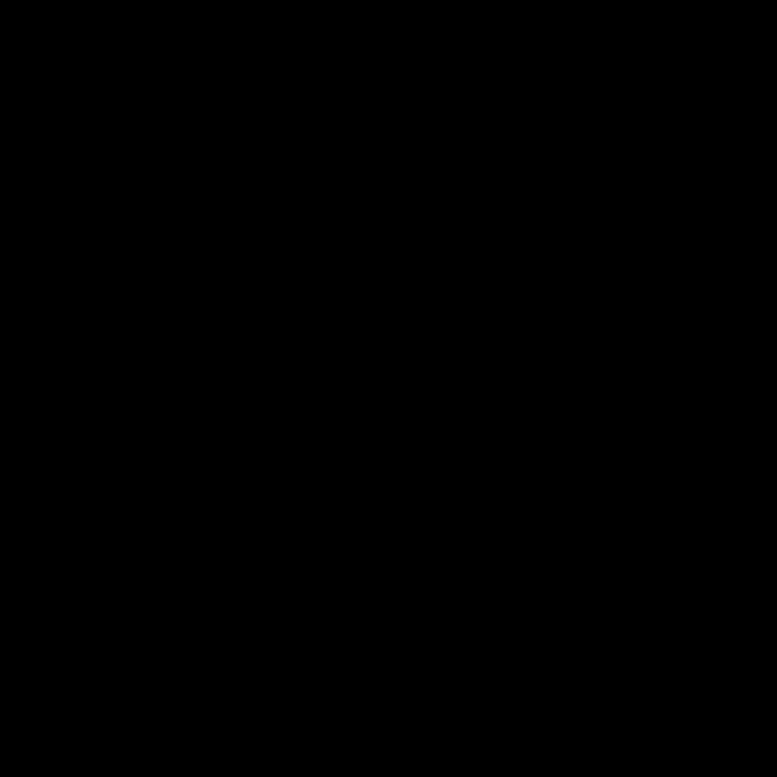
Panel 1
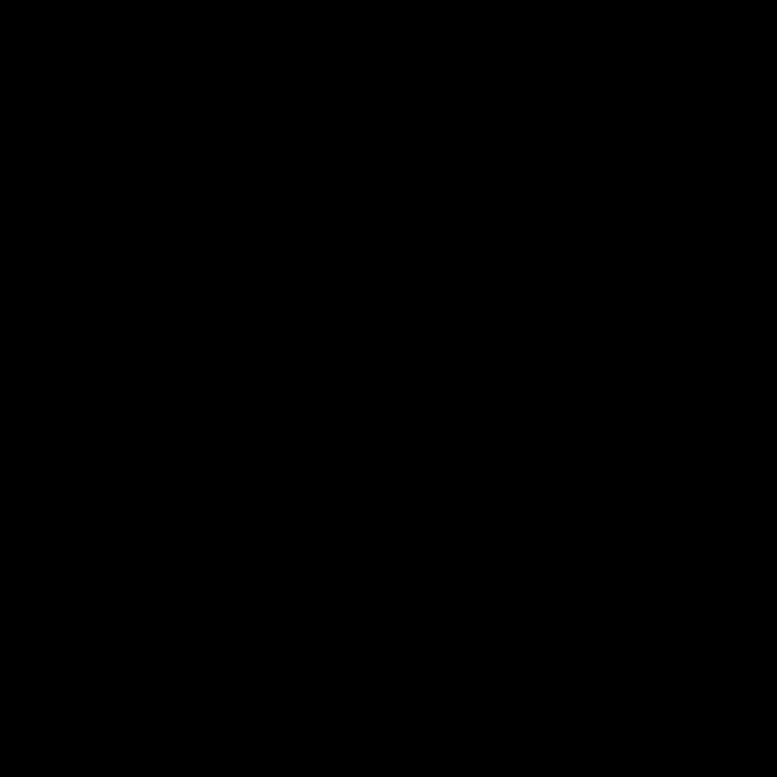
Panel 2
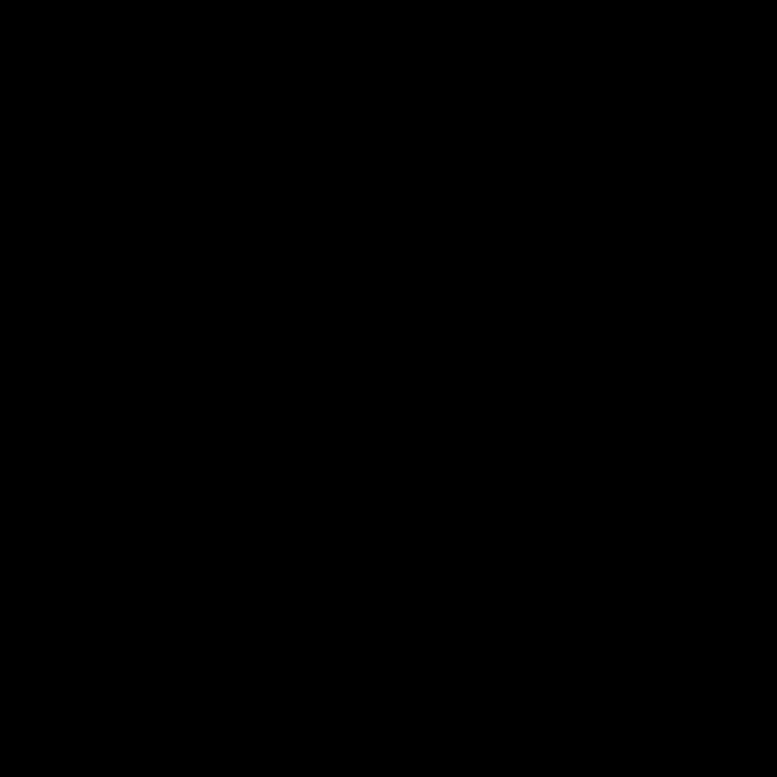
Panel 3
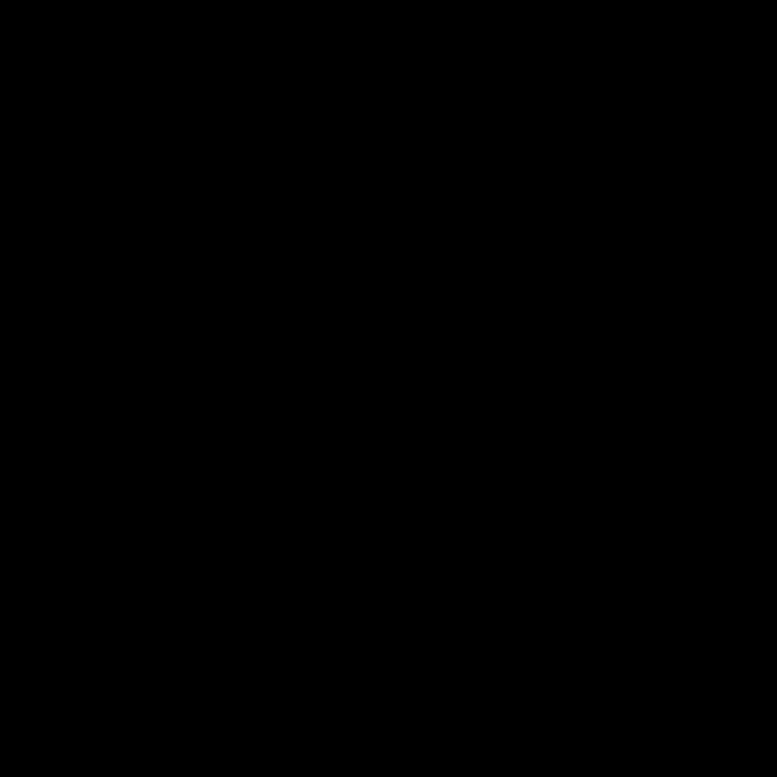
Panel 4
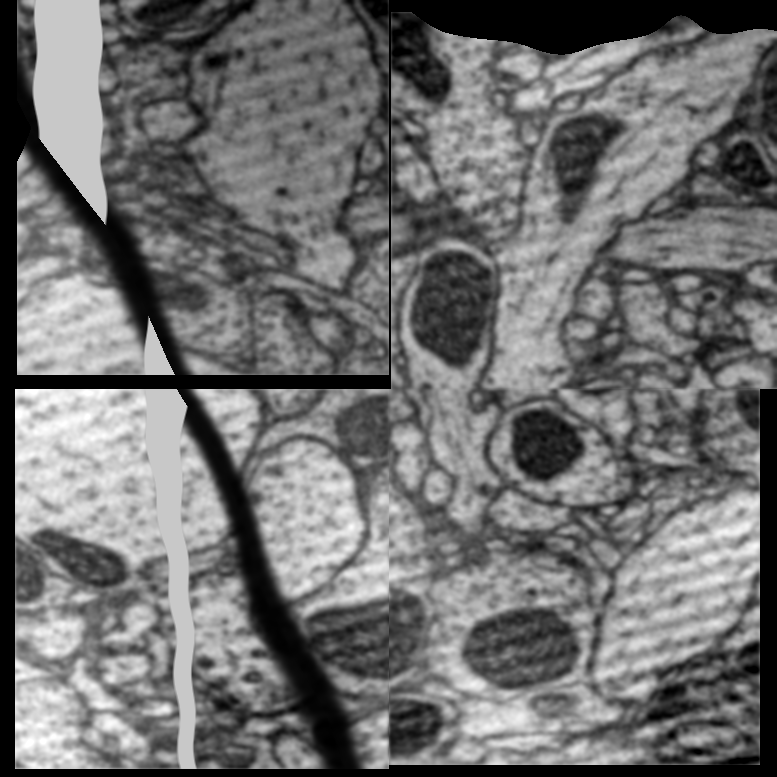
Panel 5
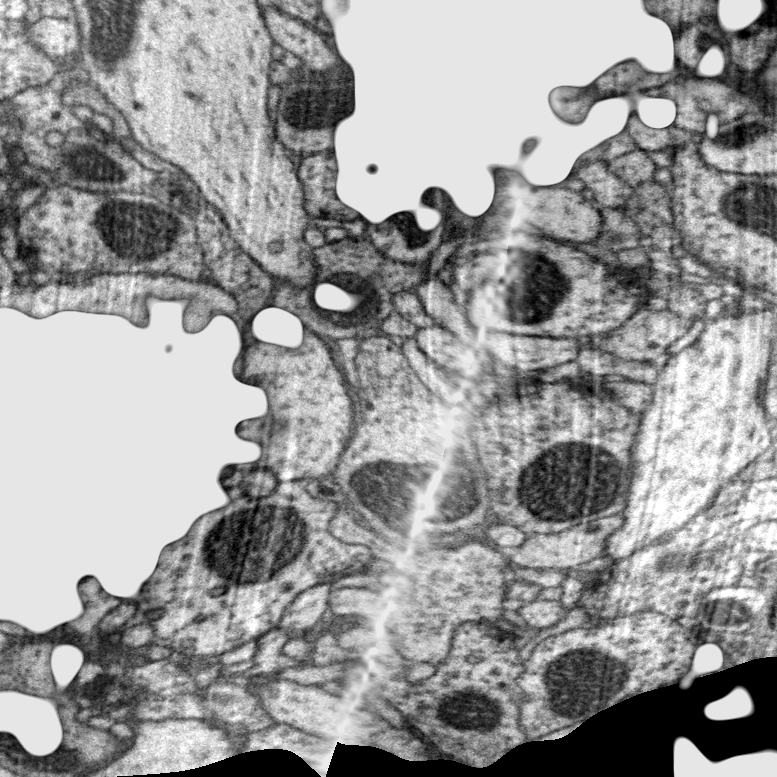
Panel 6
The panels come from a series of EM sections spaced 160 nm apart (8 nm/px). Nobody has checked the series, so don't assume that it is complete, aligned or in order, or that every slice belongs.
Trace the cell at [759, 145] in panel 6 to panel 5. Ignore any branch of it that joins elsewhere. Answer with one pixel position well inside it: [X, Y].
[759, 374]

